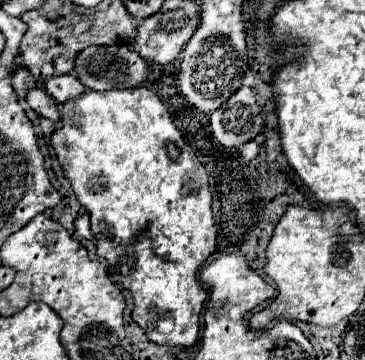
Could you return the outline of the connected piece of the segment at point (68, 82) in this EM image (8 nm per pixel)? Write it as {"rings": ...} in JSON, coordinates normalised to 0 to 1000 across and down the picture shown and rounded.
{"rings":[[[200,206],[140,211],[140,217],[123,222],[118,244],[123,244],[123,256],[134,256],[156,283],[178,283],[178,278],[211,272],[216,261],[233,256],[233,239],[227,239]]]}

